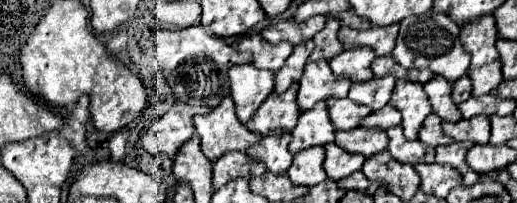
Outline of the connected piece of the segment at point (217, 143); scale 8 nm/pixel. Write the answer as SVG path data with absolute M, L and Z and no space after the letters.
M226 97L206 117L194 117L196 133L200 135L202 153L214 163L224 153L246 151L250 145L260 141L260 135L250 133L234 113L234 101Z

